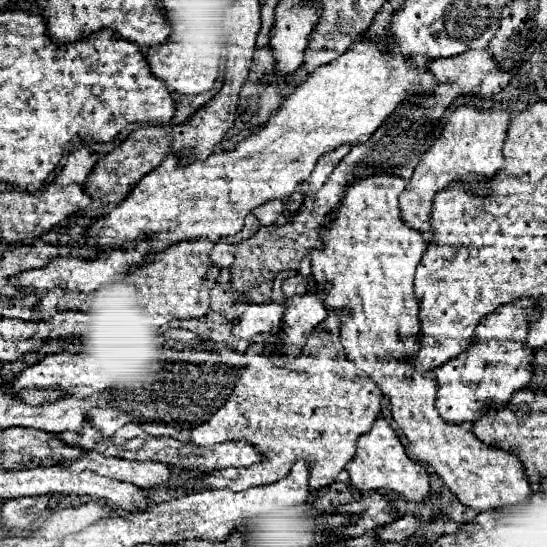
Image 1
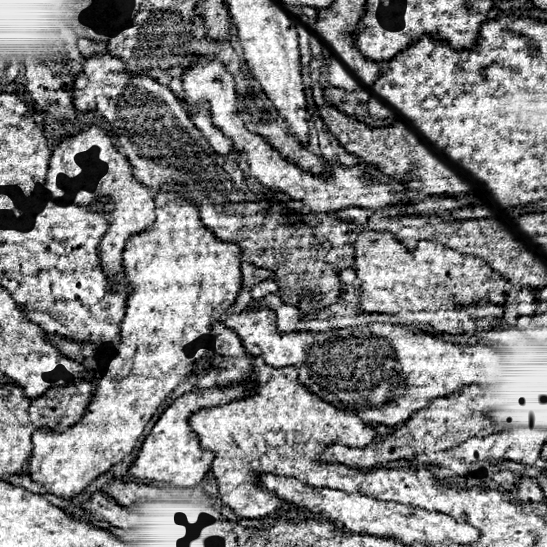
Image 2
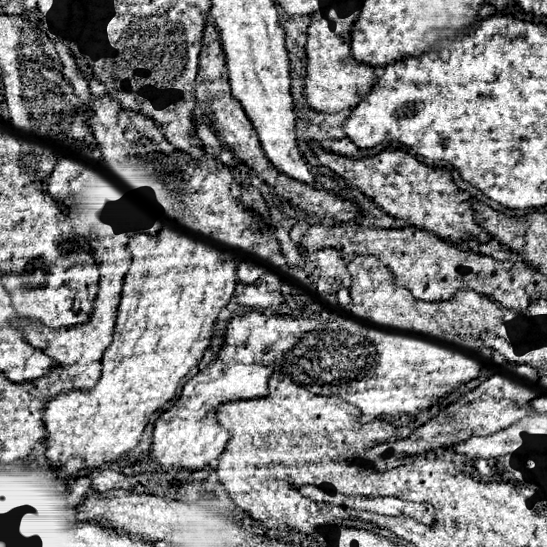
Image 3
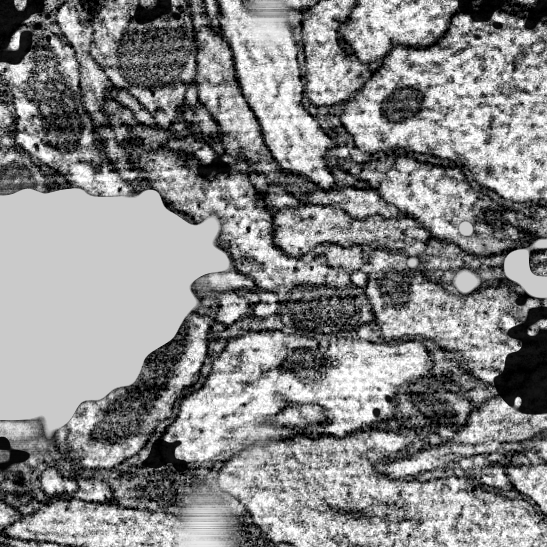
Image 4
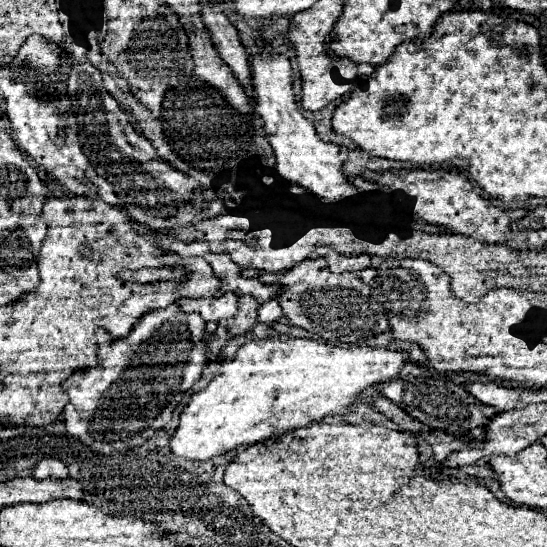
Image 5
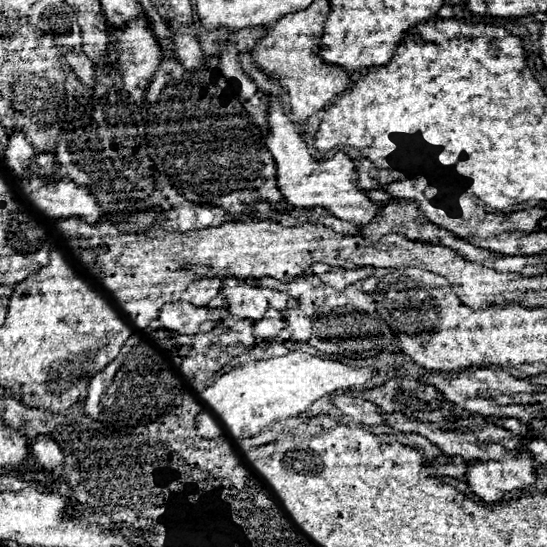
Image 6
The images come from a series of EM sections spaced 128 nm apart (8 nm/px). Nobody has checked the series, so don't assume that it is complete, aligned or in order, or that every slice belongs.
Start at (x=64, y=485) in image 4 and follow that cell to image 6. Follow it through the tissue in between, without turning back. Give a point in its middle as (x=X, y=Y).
(x=47, y=452)

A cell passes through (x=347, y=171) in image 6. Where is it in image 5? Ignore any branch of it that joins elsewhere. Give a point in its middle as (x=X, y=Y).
(x=302, y=159)

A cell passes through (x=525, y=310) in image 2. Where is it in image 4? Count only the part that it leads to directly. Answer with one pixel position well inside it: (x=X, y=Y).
(x=468, y=325)

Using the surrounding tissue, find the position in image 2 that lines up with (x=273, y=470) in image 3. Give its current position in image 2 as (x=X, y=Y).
(x=273, y=475)

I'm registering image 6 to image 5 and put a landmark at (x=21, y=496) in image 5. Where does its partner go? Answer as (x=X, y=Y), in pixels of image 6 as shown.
(x=26, y=491)

